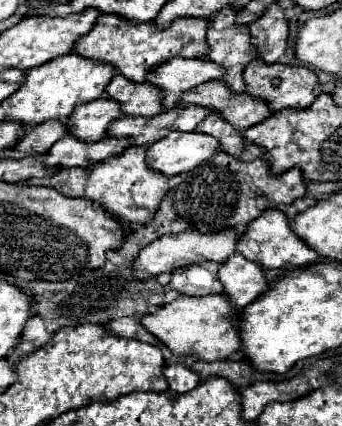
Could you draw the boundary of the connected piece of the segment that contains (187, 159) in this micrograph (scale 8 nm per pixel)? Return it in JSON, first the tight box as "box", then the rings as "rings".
{"box":[146,132,218,176],"rings":[[[170,132],[146,148],[146,164],[150,170],[176,176],[190,172],[218,152],[216,138],[198,132]]]}

